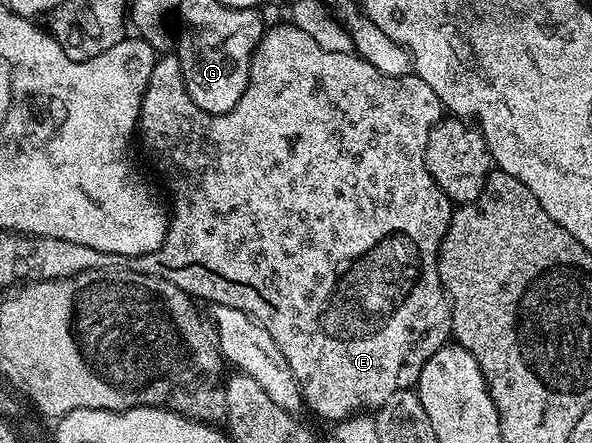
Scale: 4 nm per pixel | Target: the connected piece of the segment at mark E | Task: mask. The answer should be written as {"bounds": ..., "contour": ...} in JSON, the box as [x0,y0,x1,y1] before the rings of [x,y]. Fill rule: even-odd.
{"bounds":[127,21,455,421],"contour":[[[290,21],[281,23],[278,27],[268,28],[262,35],[254,57],[249,63],[249,80],[243,97],[239,97],[235,109],[222,115],[207,113],[199,109],[195,101],[191,101],[185,88],[180,58],[173,53],[162,54],[154,62],[151,77],[147,81],[147,89],[143,93],[139,139],[140,142],[141,139],[145,142],[150,157],[157,162],[158,169],[165,174],[165,179],[173,190],[173,203],[177,206],[177,212],[172,212],[169,234],[166,235],[160,249],[130,258],[127,266],[131,271],[171,281],[194,300],[206,299],[206,304],[231,306],[252,316],[263,329],[271,333],[283,356],[287,357],[291,369],[297,374],[304,406],[308,410],[313,410],[319,418],[340,421],[350,419],[352,415],[362,414],[366,409],[376,409],[387,401],[387,397],[416,388],[419,373],[423,373],[423,365],[427,365],[429,358],[440,347],[450,342],[453,333],[453,309],[449,296],[441,286],[437,268],[437,251],[441,248],[441,242],[449,228],[455,204],[447,197],[447,193],[443,193],[443,189],[439,189],[439,185],[425,168],[425,149],[429,140],[429,131],[441,122],[442,118],[441,99],[435,97],[435,89],[431,89],[431,85],[427,85],[427,81],[420,79],[416,73],[412,75],[379,73],[375,65],[371,65],[353,51],[328,52],[321,49],[314,38],[309,37],[303,29],[297,28]],[[363,211],[367,213],[367,217],[369,217],[369,211],[381,213],[381,239],[373,239],[373,243],[369,243],[365,251],[357,251],[357,259],[353,259],[353,263],[345,267],[345,271],[349,271],[349,279],[337,279],[337,287],[333,287],[333,291],[325,295],[325,303],[311,301],[313,291],[317,291],[317,287],[313,285],[317,281],[319,285],[323,285],[321,283],[323,263],[325,263],[323,259],[327,259],[327,249],[337,249],[337,245],[331,247],[331,235],[335,233],[335,237],[339,235],[343,237],[347,233],[349,237],[351,233],[353,237],[353,229],[363,219]],[[375,267],[381,267],[381,287],[377,287],[377,291],[371,291],[371,281],[375,281],[373,279]],[[367,291],[371,291],[373,299],[375,299],[375,293],[377,297],[381,297],[381,331],[345,331],[345,335],[341,335],[341,311],[345,311],[345,307],[341,307],[341,303],[337,303],[337,307],[329,307],[327,301],[351,301],[355,293],[367,293]]]}

